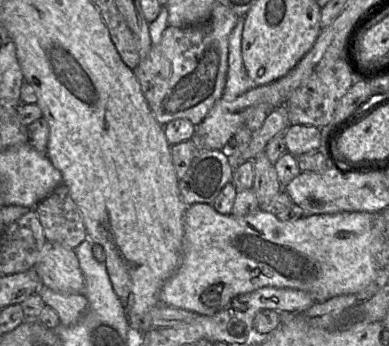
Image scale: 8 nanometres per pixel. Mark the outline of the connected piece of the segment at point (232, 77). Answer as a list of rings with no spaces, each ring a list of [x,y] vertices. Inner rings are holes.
[[[240,17],[229,36],[228,71],[226,84],[221,99],[232,101],[238,96],[256,87],[245,70],[242,53],[241,39],[244,27],[244,17]]]

